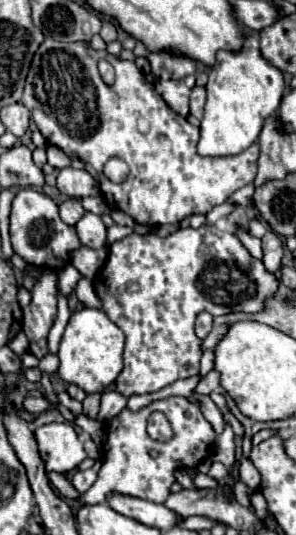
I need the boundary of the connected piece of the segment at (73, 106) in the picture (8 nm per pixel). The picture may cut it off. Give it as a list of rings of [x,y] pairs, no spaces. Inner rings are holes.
[[[46,38],[34,54],[30,64],[30,72],[24,86],[22,104],[32,112],[32,120],[36,122],[42,136],[48,144],[58,146],[68,158],[80,158],[92,178],[100,184],[100,192],[112,210],[122,210],[132,216],[138,224],[156,226],[156,224],[174,224],[184,220],[190,214],[206,214],[216,204],[222,204],[232,192],[238,188],[252,184],[258,172],[258,144],[252,144],[248,150],[236,156],[226,158],[204,158],[198,156],[196,144],[200,138],[200,130],[192,126],[186,118],[176,114],[154,90],[154,86],[146,80],[146,76],[136,68],[132,60],[120,60],[106,50],[92,50],[84,42],[56,42],[54,38]],[[108,60],[116,70],[114,86],[106,86],[98,74],[98,62]],[[118,156],[130,166],[130,176],[122,184],[110,182],[102,166],[108,158]]]

